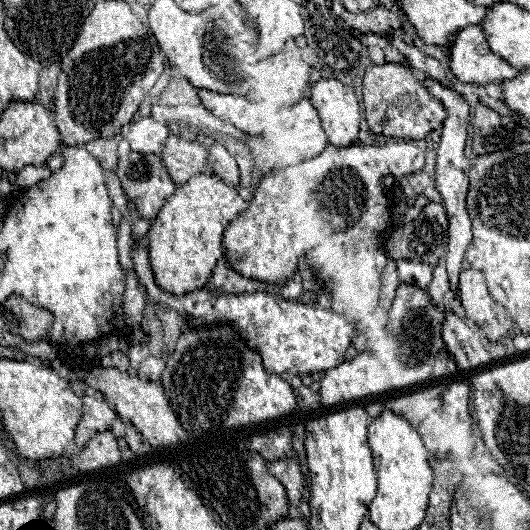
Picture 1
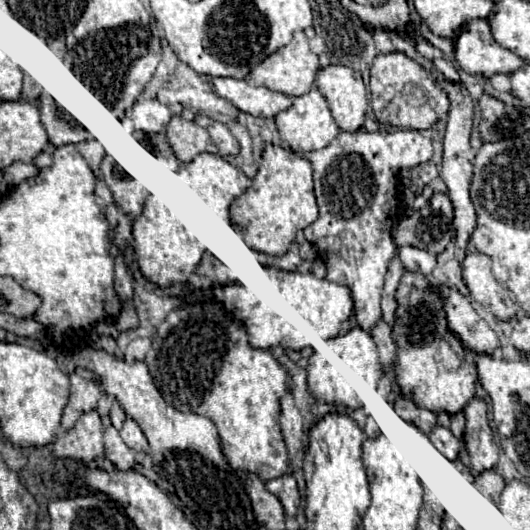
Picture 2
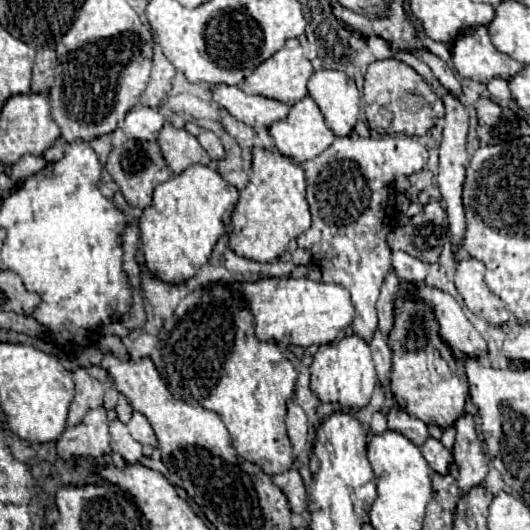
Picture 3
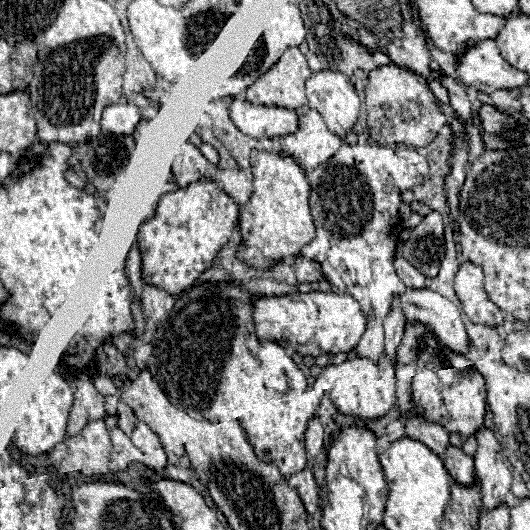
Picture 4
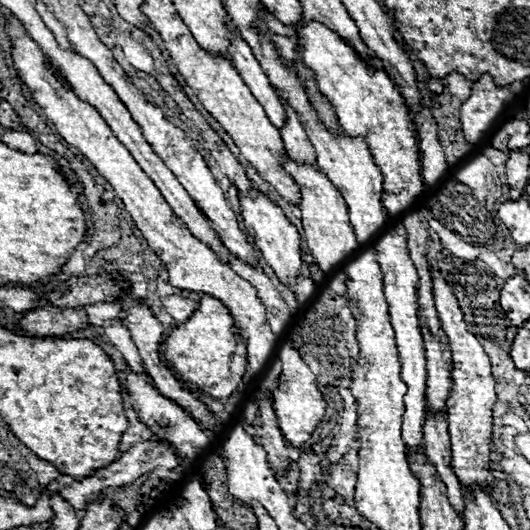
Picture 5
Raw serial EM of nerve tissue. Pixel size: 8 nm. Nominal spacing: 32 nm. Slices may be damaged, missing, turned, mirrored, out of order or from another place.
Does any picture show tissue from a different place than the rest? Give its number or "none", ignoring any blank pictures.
5

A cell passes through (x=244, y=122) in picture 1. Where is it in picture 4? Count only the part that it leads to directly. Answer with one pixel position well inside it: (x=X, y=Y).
(x=260, y=122)

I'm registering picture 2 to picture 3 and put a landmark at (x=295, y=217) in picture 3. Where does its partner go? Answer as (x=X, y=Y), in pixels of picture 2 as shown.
(x=303, y=209)

